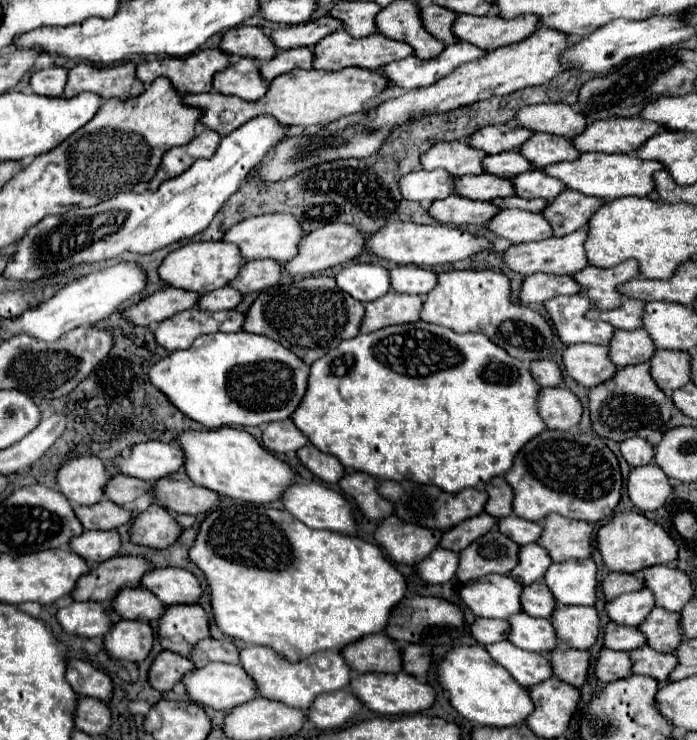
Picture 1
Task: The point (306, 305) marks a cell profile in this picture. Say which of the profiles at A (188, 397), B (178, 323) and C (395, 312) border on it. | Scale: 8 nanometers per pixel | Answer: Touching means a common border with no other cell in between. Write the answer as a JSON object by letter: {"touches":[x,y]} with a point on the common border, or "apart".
{"A":{"touches":[277,342]},"B":{"touches":[242,321]},"C":{"touches":[361,318]}}

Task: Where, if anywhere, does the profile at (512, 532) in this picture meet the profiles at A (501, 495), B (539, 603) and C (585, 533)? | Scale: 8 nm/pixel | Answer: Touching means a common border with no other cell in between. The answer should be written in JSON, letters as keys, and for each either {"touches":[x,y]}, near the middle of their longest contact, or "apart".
{"A":{"touches":[505,515]},"B":"apart","C":{"touches":[540,533]}}

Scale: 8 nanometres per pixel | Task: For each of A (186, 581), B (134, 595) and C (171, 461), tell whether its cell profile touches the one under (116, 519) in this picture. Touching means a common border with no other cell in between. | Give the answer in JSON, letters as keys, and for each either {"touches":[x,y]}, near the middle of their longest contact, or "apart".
{"A":"apart","B":"apart","C":"apart"}

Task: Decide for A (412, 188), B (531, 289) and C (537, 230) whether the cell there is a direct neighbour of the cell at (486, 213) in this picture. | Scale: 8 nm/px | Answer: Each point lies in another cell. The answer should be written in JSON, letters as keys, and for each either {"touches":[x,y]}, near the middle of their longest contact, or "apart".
{"A":{"touches":[439,199]},"B":"apart","C":{"touches":[492,217]}}

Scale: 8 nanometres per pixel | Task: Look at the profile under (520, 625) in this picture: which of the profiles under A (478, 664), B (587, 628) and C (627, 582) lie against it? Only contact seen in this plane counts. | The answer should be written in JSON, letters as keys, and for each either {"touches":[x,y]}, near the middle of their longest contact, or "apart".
{"A":"apart","B":{"touches":[554,632]},"C":"apart"}

